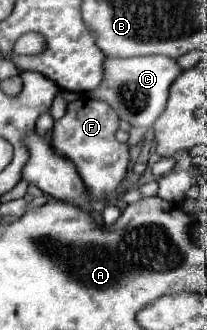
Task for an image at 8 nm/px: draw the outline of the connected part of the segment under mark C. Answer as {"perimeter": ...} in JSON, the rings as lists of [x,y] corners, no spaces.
{"perimeter":[[[138,56],[138,58],[118,58],[118,60],[106,58],[104,82],[94,92],[88,92],[88,96],[106,100],[122,120],[150,128],[166,108],[170,84],[180,76],[180,72],[182,72],[180,64],[166,56]]]}

